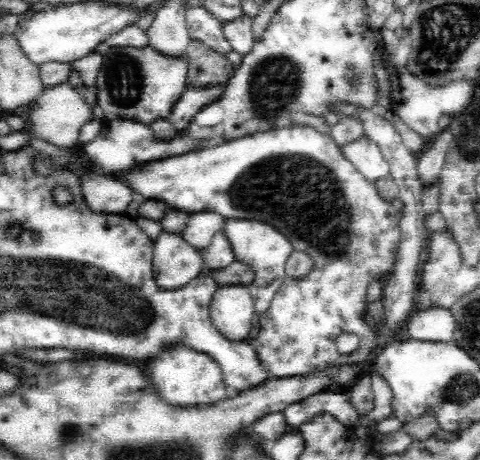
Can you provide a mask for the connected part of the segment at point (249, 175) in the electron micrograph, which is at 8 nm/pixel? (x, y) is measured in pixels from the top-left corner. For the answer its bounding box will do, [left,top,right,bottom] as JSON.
[120,124,401,377]

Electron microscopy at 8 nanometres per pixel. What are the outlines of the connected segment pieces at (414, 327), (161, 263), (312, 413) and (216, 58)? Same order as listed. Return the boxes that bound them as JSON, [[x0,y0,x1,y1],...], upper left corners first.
[[406,307,456,343],[152,231,203,290],[283,389,359,430],[186,40,235,89]]

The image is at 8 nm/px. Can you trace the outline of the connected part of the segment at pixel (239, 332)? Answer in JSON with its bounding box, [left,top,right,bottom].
[209,285,254,340]

